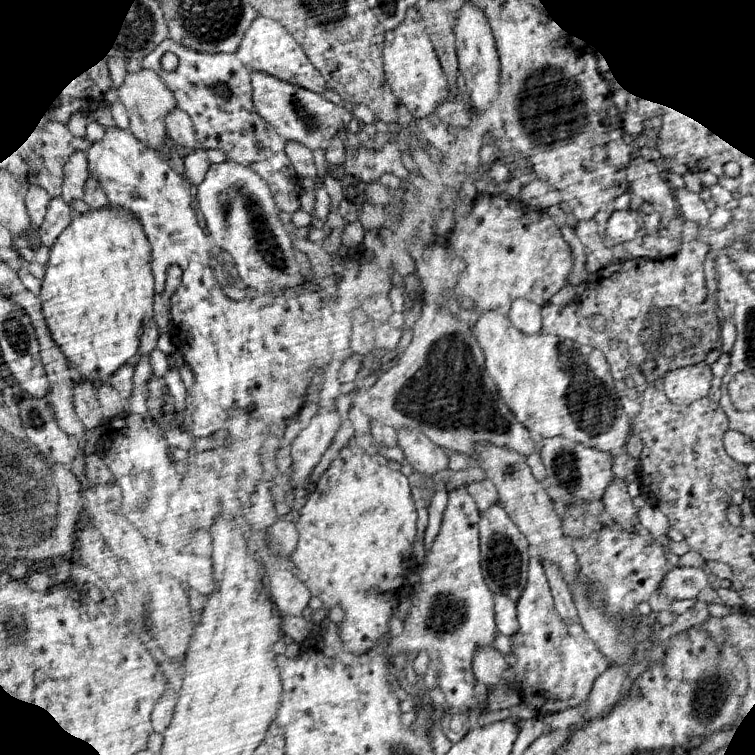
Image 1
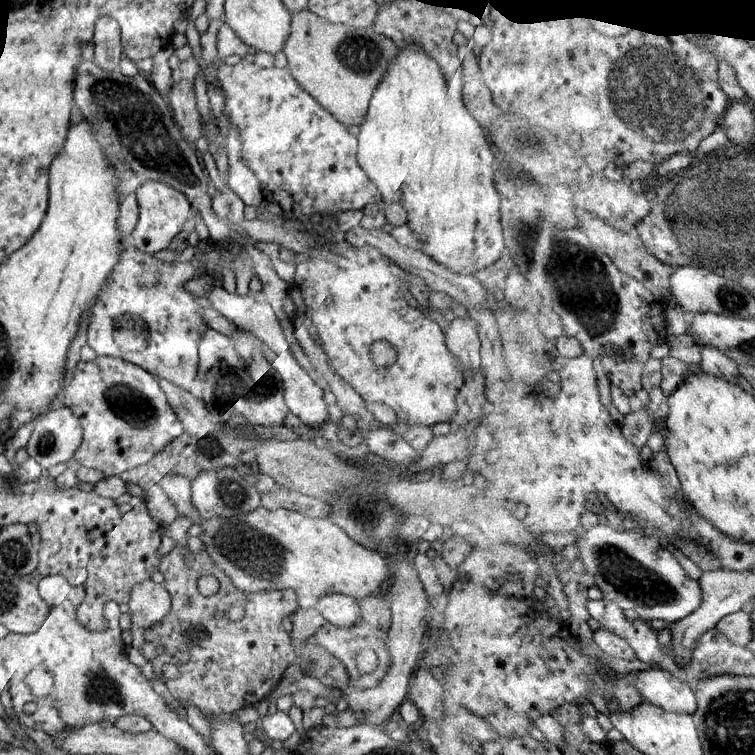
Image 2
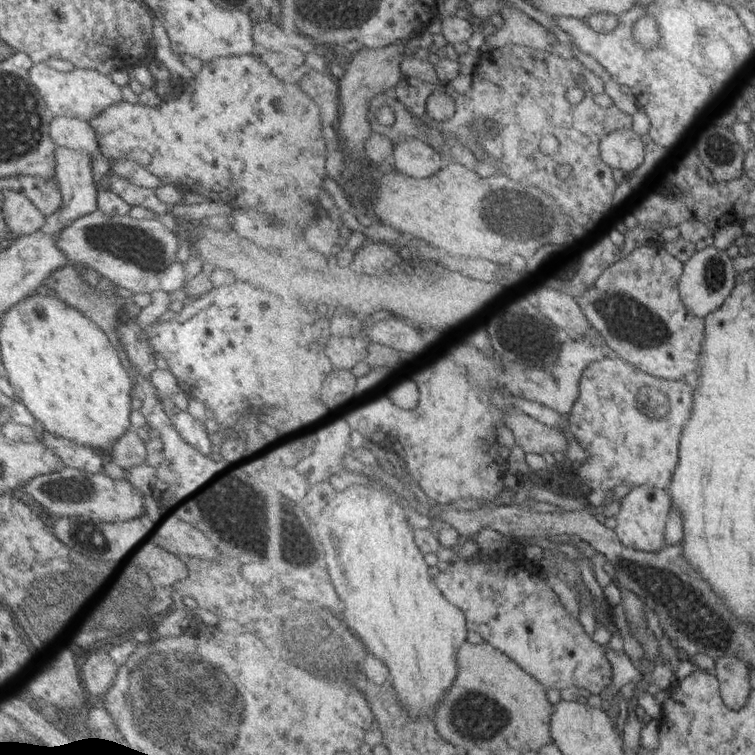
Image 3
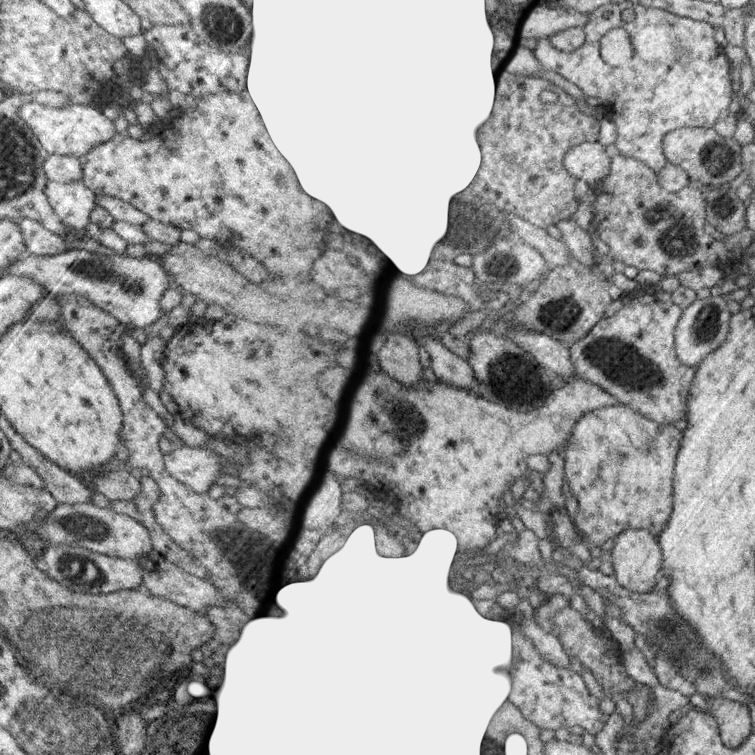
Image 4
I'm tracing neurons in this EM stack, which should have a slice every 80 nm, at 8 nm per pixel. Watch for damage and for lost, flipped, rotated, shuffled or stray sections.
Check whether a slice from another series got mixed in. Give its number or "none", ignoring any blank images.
none

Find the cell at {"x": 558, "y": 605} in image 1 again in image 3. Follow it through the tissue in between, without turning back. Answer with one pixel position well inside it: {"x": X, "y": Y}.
{"x": 561, "y": 310}

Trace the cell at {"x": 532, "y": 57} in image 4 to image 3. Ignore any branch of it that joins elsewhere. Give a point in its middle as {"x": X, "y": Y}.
{"x": 517, "y": 29}

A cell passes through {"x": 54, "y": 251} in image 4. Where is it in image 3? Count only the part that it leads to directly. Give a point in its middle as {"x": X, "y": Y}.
{"x": 43, "y": 194}

